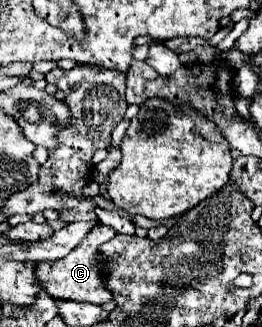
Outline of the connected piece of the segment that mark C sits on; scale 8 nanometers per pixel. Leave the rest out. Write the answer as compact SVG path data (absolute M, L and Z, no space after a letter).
M98 223L66 257L56 261L42 261L36 265L36 279L38 285L54 299L66 299L66 301L80 301L80 303L91 303L102 305L112 299L112 293L104 289L104 273L102 273L102 261L98 255L98 247L106 241L104 231L108 225Z

